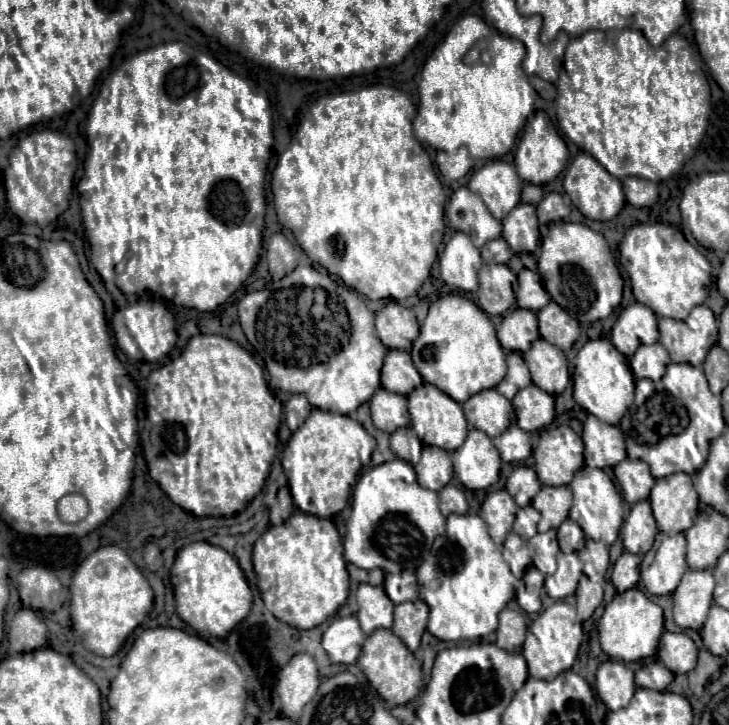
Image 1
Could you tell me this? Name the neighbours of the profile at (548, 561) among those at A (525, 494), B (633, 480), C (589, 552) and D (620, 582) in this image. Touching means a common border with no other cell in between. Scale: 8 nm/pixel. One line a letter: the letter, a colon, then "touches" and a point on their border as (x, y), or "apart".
A: apart
B: apart
C: apart
D: apart

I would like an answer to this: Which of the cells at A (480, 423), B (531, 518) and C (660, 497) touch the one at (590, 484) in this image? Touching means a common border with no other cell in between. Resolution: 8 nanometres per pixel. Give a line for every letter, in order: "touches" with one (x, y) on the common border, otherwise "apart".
A: apart
B: apart
C: apart

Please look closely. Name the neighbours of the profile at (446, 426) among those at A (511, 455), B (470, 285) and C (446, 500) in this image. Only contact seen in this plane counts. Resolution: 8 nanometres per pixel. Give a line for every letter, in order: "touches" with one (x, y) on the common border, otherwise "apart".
A: apart
B: apart
C: apart

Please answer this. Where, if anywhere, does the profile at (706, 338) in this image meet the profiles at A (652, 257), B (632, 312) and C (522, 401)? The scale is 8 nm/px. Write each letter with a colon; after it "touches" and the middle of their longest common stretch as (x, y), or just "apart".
A: touches (680, 319)
B: touches (658, 328)
C: apart

